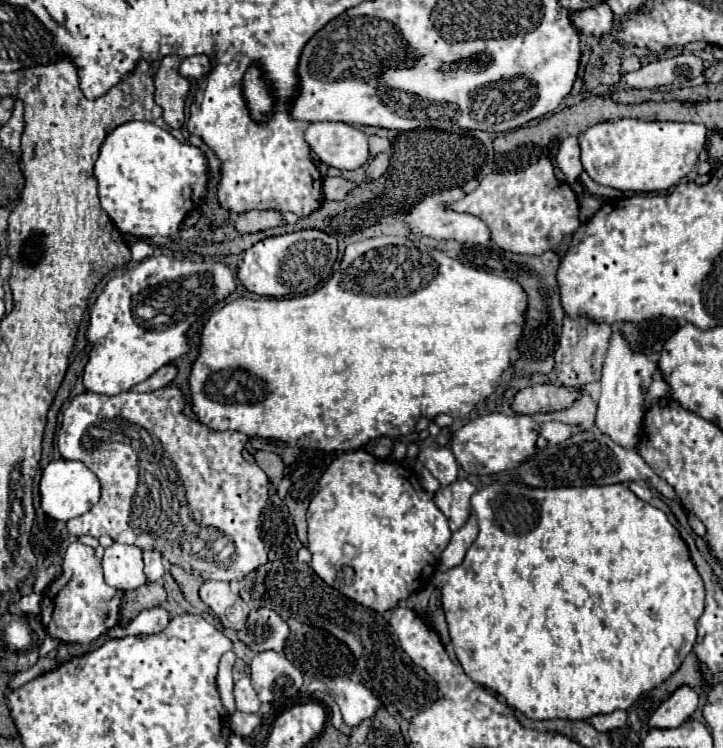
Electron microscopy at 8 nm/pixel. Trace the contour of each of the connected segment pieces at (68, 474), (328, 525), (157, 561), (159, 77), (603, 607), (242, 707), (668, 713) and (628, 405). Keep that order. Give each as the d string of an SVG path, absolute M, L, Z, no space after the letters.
M62 457L52 459L42 471L40 497L42 497L42 509L48 517L58 521L70 521L74 517L84 515L92 505L98 503L100 481L86 465L82 465L82 461L66 461Z
M366 451L340 455L320 479L320 491L308 507L310 567L330 587L378 613L394 609L400 599L406 599L430 581L450 535L444 513L412 479L412 473L394 461L380 461Z
M154 549L144 551L144 573L148 577L148 581L160 581L164 575L164 567L162 567L162 555Z
M168 55L162 59L160 69L154 75L154 101L164 111L164 121L172 129L180 129L184 125L184 99L190 89L190 81L178 75L180 57Z
M494 483L490 487L482 487L472 497L472 509L478 517L480 533L468 549L462 565L446 571L446 585L442 587L442 607L450 639L456 657L470 679L500 695L510 707L518 709L528 719L582 721L600 713L628 709L642 693L654 689L680 669L684 657L696 643L696 621L704 611L704 581L690 559L680 533L660 509L640 501L626 483L562 489L528 489L518 487L518 483Z
M244 675L240 681L234 685L234 697L236 697L236 707L238 711L256 711L258 705L258 695L252 687L250 675Z
M684 685L654 711L654 715L648 721L648 727L674 729L684 721L688 721L696 707L698 707L698 693Z
M612 331L608 353L604 359L602 367L602 393L598 399L598 415L596 415L596 427L608 435L612 441L618 445L630 449L638 447L638 431L640 431L640 421L642 421L642 403L644 403L644 393L650 385L652 373L656 365L644 355L644 353L634 353L630 349L630 343L626 341L622 331Z

